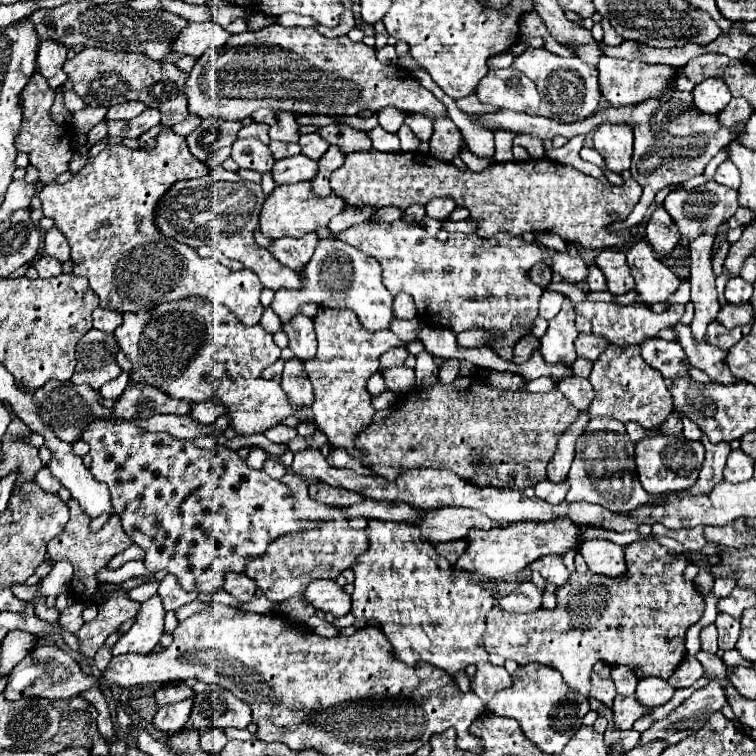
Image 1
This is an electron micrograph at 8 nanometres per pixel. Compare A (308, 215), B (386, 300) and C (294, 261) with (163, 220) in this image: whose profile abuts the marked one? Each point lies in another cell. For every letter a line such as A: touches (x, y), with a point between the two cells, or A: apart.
A: touches (260, 210)
B: touches (290, 287)
C: touches (281, 262)

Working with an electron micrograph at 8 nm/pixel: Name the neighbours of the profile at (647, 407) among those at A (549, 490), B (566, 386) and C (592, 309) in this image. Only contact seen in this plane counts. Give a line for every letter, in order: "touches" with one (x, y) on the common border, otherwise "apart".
A: apart
B: touches (594, 392)
C: touches (623, 346)

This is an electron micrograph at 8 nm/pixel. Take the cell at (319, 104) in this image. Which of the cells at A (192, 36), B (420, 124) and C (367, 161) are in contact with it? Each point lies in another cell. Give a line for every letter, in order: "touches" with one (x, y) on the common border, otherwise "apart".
A: touches (209, 48)
B: touches (420, 113)
C: apart

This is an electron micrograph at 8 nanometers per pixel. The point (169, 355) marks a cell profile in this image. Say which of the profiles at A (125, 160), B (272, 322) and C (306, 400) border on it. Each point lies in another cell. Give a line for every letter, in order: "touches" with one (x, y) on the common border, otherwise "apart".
A: touches (196, 296)
B: touches (264, 328)
C: touches (286, 395)

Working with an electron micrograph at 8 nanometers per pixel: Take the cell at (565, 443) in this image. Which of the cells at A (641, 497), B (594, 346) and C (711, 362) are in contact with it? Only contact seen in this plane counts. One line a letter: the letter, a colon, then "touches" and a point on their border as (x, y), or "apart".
A: touches (573, 455)
B: apart
C: apart

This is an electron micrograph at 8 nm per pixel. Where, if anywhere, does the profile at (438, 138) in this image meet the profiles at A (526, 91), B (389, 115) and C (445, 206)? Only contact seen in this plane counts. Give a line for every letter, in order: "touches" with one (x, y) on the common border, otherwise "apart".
A: apart
B: apart
C: apart

